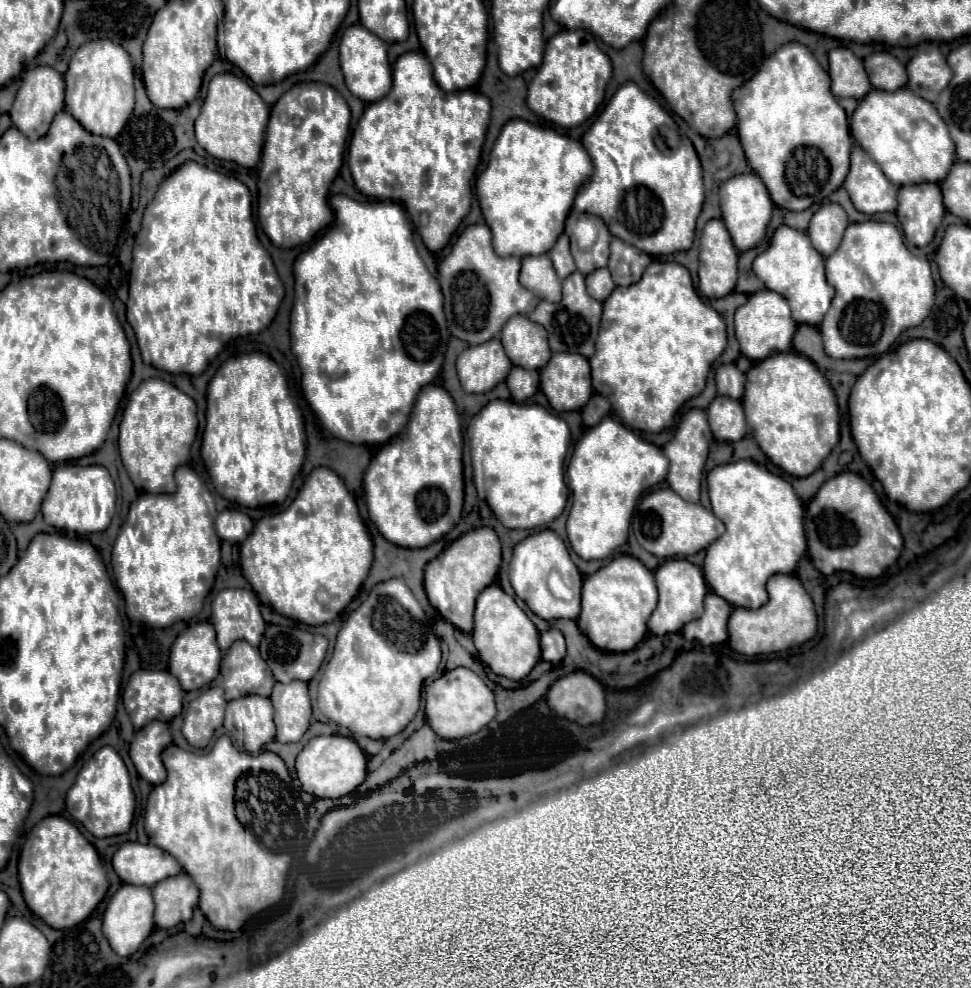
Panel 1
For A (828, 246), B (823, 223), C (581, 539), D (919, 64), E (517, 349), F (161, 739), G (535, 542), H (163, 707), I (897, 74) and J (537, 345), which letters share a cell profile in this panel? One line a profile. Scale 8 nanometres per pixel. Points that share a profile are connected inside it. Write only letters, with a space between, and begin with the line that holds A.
A B
C
D
E J
F
G
H
I

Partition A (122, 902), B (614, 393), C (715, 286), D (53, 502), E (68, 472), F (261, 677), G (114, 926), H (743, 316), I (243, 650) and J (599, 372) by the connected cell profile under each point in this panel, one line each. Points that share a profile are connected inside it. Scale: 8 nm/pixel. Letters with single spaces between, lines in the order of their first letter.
A G
B J
C
D E
F I
H

